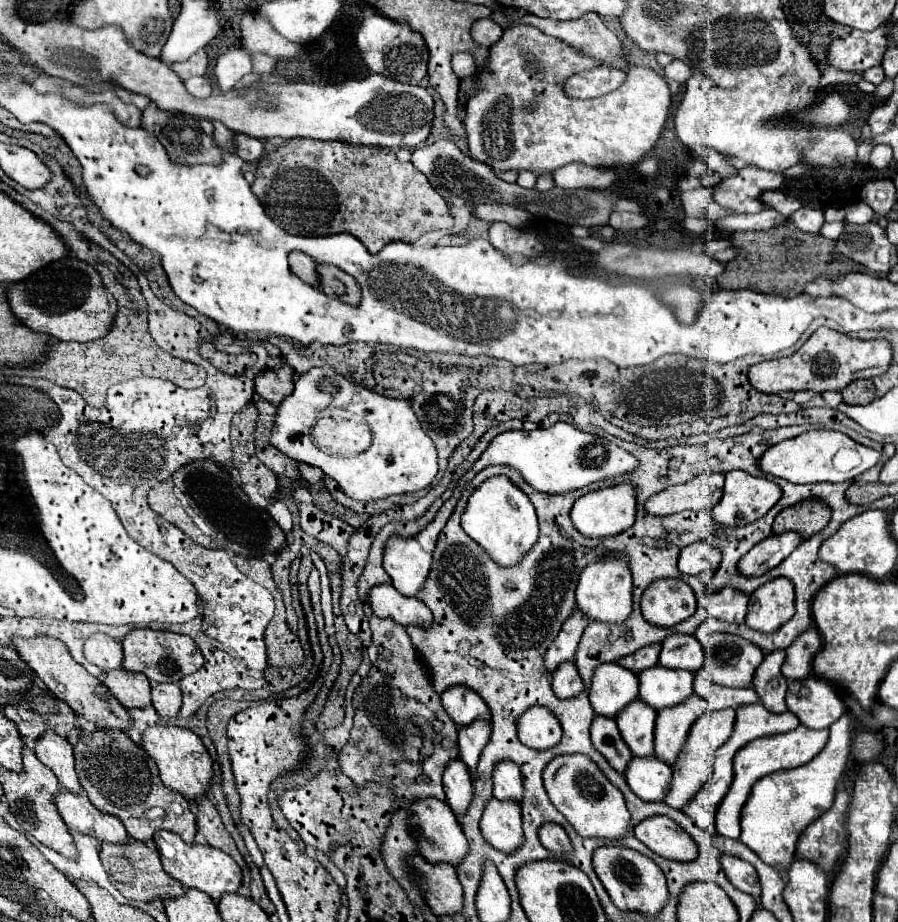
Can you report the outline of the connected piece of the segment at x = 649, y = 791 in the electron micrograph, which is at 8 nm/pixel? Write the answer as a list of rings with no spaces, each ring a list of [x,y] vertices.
[[[656,756],[632,758],[624,778],[630,790],[644,802],[664,802],[664,796],[672,782],[672,768]]]

